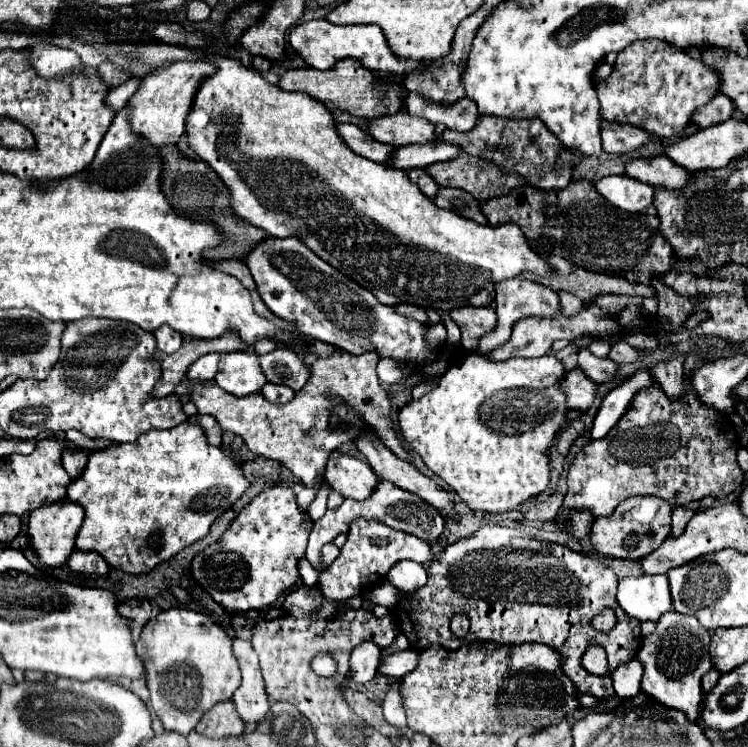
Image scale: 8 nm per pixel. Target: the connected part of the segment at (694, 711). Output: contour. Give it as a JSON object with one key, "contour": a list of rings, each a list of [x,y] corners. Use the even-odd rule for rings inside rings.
{"contour":[[[667,611],[657,621],[655,631],[643,637],[637,661],[641,661],[643,665],[641,691],[671,709],[685,711],[687,717],[695,721],[699,715],[699,705],[703,701],[701,677],[709,669],[713,669],[709,657],[709,631],[701,627],[695,617],[685,617],[677,611]]]}

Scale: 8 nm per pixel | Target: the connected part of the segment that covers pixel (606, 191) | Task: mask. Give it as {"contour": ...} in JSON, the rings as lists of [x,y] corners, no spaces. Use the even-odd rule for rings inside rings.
{"contour":[[[627,175],[603,177],[595,187],[611,205],[629,213],[639,213],[653,203],[653,187]]]}

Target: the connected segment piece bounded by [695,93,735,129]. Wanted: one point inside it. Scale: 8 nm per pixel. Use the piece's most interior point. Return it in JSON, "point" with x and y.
{"point":[721,109]}

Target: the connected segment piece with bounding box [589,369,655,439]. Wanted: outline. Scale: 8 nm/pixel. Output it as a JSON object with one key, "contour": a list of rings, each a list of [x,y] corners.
{"contour":[[[639,369],[633,375],[629,375],[623,383],[613,387],[599,405],[599,411],[595,415],[595,421],[589,433],[591,439],[605,437],[609,429],[615,425],[615,421],[619,421],[619,417],[627,411],[631,397],[635,397],[635,389],[641,389],[643,385],[651,385],[651,381],[655,381],[653,375],[649,371]]]}

